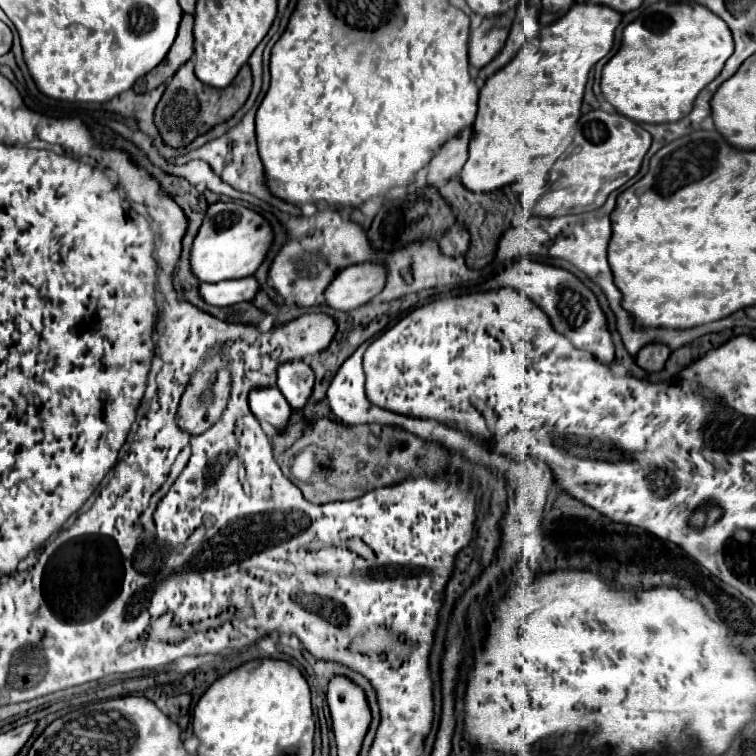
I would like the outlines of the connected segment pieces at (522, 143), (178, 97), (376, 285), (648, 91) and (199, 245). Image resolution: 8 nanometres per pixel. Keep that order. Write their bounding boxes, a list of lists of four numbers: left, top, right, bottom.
[[426,4,622,192],[154,60,252,150],[324,264,386,312],[602,2,734,124],[190,202,272,282]]

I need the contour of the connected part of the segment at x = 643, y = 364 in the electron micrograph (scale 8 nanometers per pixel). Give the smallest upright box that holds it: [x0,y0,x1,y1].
[636,344,670,372]

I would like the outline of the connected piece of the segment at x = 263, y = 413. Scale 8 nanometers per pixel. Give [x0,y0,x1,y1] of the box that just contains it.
[250,386,292,430]

